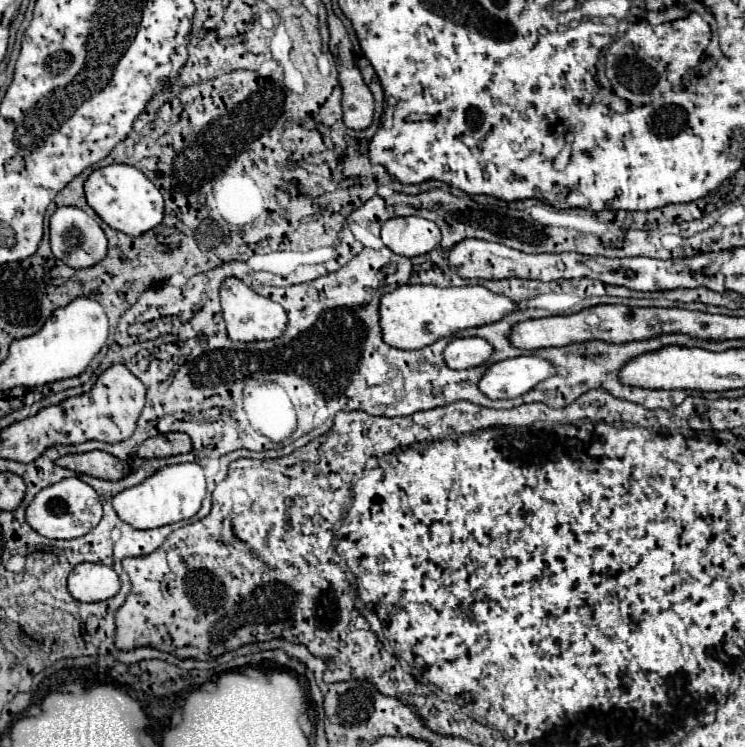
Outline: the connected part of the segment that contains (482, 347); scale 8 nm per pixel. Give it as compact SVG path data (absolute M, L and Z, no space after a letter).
M481 337L451 339L443 355L451 369L471 369L483 365L493 355L493 347Z

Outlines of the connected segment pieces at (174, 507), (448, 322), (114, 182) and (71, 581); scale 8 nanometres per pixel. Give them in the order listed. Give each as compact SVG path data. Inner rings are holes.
M197 463L167 465L159 469L153 477L145 479L141 485L121 491L113 497L113 509L121 521L129 523L133 529L155 529L169 523L191 519L205 497L205 473Z
M403 285L393 293L381 297L381 329L383 339L397 349L421 349L443 337L451 337L467 327L483 327L501 321L505 315L519 309L513 299L493 293L481 285L469 287L431 287L431 285Z
M107 165L95 169L85 181L85 197L89 207L115 231L125 235L143 235L163 221L163 197L159 189L135 167L131 165Z
M79 563L69 573L67 587L73 599L81 603L97 603L117 595L121 589L121 581L117 573L107 565Z

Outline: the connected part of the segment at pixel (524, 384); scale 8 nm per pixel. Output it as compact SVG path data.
M537 355L505 359L487 369L479 381L479 389L489 399L515 399L555 373L557 367Z

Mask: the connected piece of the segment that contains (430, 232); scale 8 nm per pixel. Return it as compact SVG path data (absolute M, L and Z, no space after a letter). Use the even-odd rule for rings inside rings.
M393 217L383 223L381 239L393 253L417 257L433 251L441 243L441 231L433 221L423 217Z

